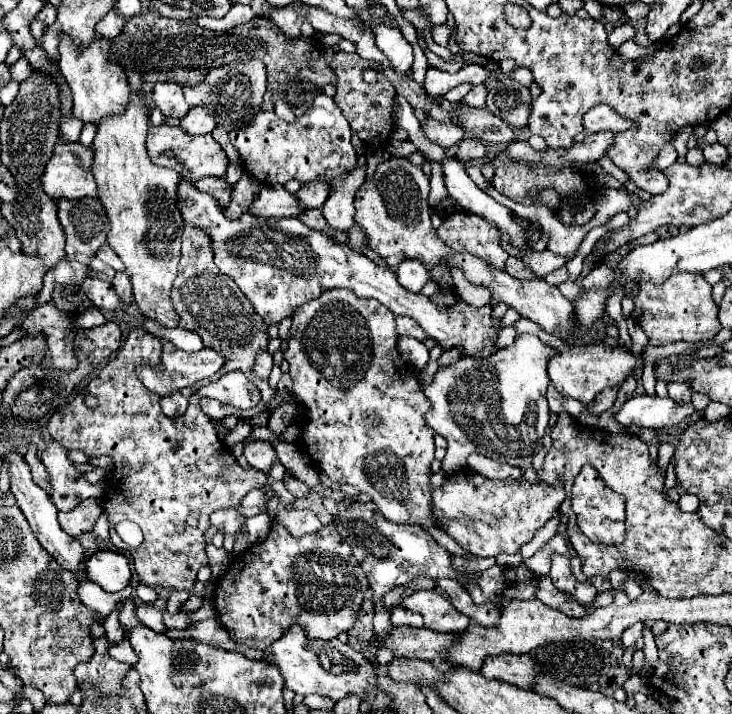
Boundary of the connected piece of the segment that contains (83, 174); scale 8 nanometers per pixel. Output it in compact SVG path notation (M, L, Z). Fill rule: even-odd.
M58 142L46 174L42 174L42 186L46 194L54 198L84 198L98 196L98 184L92 174L94 148L82 142Z

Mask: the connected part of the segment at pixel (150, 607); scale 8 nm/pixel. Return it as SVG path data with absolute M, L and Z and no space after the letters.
M136 604L136 618L144 624L144 626L148 626L148 628L152 628L152 630L156 630L156 632L164 632L166 630L166 626L164 626L164 622L162 622L162 614L164 614L164 608L162 606L156 606L156 604Z

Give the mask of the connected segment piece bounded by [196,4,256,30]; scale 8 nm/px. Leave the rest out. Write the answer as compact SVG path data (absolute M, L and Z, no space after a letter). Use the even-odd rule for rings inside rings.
M234 4L232 10L224 18L220 18L220 20L216 20L216 18L198 18L196 22L200 26L208 26L212 30L222 30L226 26L236 26L236 24L242 24L242 22L250 22L254 16L256 14L254 14L254 10L250 6L246 6L246 4Z

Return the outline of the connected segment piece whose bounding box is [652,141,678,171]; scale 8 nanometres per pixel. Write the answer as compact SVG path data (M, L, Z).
M666 142L664 148L660 150L660 154L658 158L656 158L656 162L654 162L654 166L652 168L658 168L659 170L665 170L668 166L672 165L677 161L678 154L672 145L672 142Z

